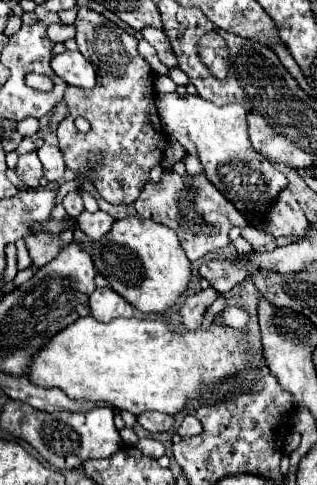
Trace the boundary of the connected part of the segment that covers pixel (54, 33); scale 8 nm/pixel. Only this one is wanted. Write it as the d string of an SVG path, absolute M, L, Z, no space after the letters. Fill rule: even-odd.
M63 23L49 25L47 37L49 37L51 41L55 41L55 43L65 43L67 39L73 39L73 37L75 37L75 27L73 27L73 25L63 25Z

